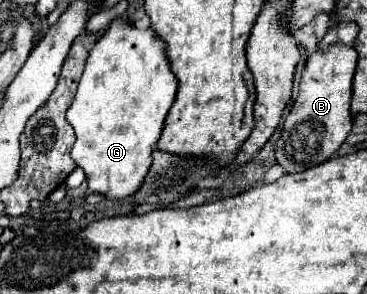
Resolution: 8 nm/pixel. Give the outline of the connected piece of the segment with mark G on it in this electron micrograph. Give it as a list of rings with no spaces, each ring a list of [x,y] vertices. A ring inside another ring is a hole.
[[[116,17],[110,21],[104,35],[96,41],[94,49],[86,59],[82,79],[78,83],[78,93],[70,105],[66,119],[76,133],[76,143],[72,147],[72,159],[84,169],[88,189],[94,193],[104,193],[108,199],[124,199],[136,193],[142,185],[146,171],[152,163],[152,151],[160,139],[164,119],[174,103],[178,89],[178,79],[170,69],[166,57],[166,45],[160,41],[152,27],[136,29],[132,21]]]

